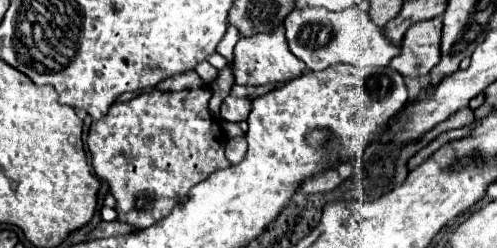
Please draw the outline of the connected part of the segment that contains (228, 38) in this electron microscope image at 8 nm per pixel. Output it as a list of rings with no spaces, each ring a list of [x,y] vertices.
[[[228,27],[226,35],[222,37],[222,41],[220,41],[220,45],[218,45],[218,53],[220,53],[222,57],[226,57],[228,61],[232,61],[232,59],[234,59],[234,45],[238,43],[238,39],[240,39],[238,29]]]

